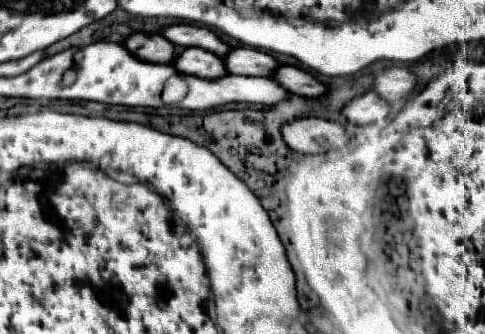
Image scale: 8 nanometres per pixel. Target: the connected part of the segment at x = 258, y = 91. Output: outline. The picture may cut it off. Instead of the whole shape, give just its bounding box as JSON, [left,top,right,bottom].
[180,74,288,110]

